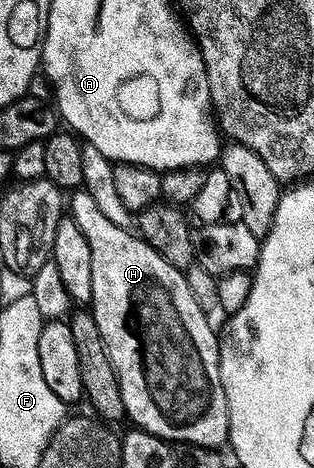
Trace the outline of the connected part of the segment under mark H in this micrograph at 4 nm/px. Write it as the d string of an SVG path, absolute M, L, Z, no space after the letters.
M86 189L70 196L69 215L75 219L93 253L93 297L90 306L97 329L101 329L109 361L113 361L113 369L121 385L121 397L125 397L127 419L135 422L132 424L138 430L166 439L172 445L183 443L208 449L226 448L231 438L231 414L225 385L221 381L221 339L209 329L186 274L169 265L169 261L165 261L165 257L157 254L138 234L126 227L113 225L113 221L97 209L97 201L93 201Z

